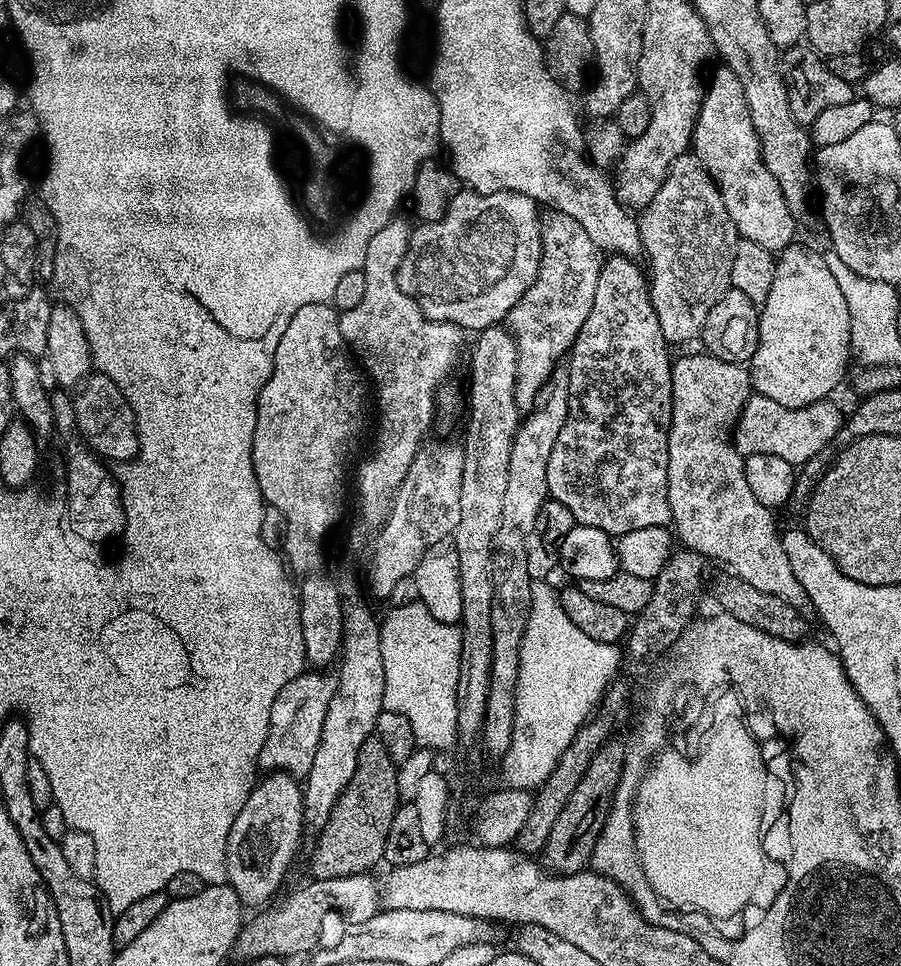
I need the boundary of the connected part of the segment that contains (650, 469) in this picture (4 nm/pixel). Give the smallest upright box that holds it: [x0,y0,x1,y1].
[546,254,673,538]

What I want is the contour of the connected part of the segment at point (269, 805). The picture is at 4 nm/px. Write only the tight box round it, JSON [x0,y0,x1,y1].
[226,772,305,904]

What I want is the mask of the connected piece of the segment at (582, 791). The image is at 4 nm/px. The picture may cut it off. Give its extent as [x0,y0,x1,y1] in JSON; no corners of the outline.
[542,738,628,876]

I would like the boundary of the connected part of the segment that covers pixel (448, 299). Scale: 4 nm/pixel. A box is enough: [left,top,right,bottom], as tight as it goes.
[396,190,541,334]

